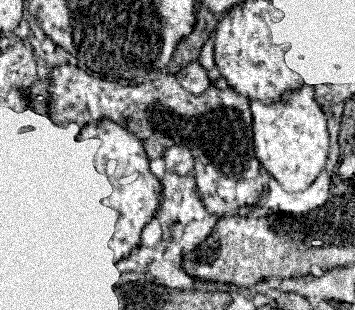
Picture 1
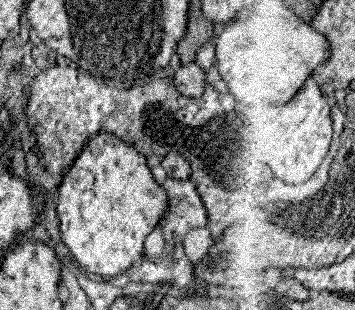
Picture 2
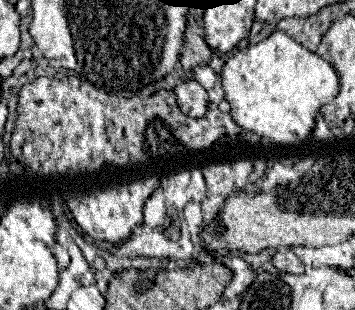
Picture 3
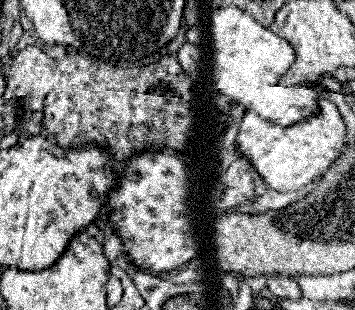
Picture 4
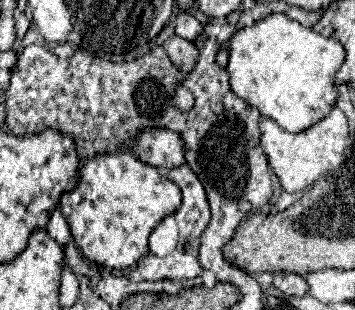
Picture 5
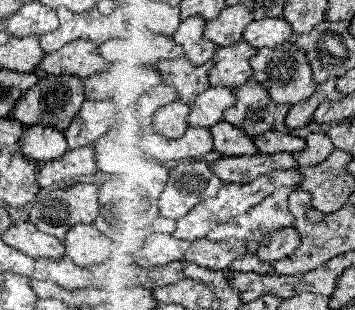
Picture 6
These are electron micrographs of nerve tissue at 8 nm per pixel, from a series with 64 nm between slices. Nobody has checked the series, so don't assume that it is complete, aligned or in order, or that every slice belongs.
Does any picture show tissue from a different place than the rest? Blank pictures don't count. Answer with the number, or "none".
6

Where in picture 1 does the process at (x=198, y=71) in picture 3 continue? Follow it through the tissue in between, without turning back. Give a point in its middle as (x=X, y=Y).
(x=206, y=58)

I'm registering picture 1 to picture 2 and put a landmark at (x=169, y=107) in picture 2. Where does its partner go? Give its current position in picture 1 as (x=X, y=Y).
(x=169, y=98)

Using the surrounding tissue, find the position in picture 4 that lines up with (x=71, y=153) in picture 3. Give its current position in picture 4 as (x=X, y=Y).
(x=110, y=125)

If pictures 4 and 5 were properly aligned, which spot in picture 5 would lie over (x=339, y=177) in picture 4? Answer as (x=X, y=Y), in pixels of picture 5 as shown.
(x=337, y=177)

